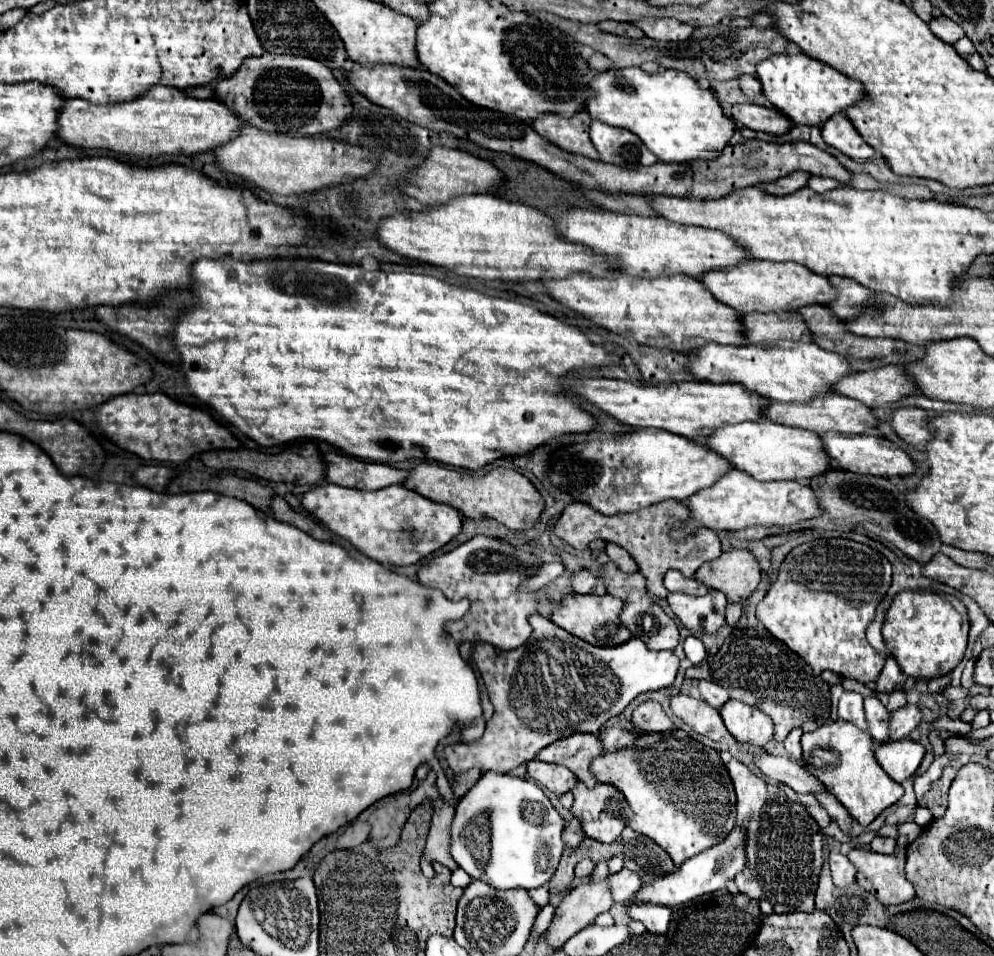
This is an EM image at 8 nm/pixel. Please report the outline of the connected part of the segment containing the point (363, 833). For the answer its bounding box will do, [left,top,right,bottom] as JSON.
[336,823,368,849]

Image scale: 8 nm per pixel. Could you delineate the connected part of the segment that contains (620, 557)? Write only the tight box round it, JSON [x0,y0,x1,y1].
[606,543,638,573]

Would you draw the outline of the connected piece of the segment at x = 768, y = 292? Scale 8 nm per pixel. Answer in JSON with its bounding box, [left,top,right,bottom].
[698,259,836,313]

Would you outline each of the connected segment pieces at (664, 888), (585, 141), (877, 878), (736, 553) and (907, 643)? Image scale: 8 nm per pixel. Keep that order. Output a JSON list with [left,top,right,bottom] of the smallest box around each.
[[636,829,746,907],[532,111,598,159],[848,849,914,905],[694,549,760,603],[882,591,968,679]]

